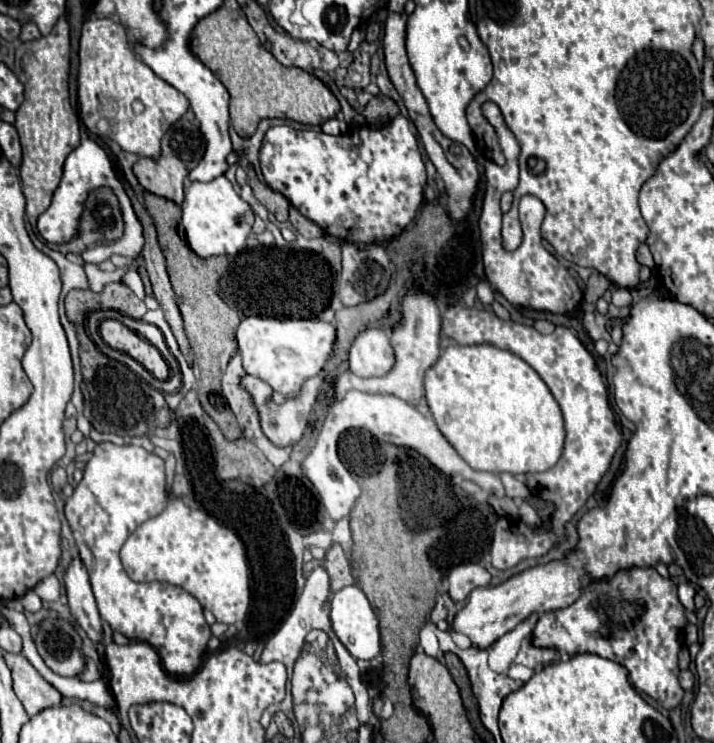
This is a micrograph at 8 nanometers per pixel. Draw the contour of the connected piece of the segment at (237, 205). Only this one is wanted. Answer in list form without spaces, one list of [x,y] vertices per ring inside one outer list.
[[[218,176],[212,182],[192,182],[182,202],[182,226],[186,230],[188,246],[200,258],[234,256],[244,248],[236,248],[238,242],[246,242],[254,224],[254,210],[240,198],[226,176]]]

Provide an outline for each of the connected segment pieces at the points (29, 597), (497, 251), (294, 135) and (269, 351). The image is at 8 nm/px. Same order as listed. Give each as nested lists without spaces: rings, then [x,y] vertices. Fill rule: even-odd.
[[[30,590],[26,596],[22,596],[20,602],[22,602],[24,610],[30,610],[30,612],[38,612],[38,610],[42,608],[42,600],[40,600],[32,590]]]
[[[484,102],[482,104],[482,114],[484,118],[494,126],[500,148],[506,156],[504,166],[486,166],[484,170],[484,180],[486,180],[486,190],[484,190],[484,202],[482,202],[482,214],[480,214],[480,232],[482,232],[482,256],[484,256],[484,270],[486,278],[490,284],[514,306],[526,306],[534,310],[546,310],[552,314],[566,314],[572,312],[580,302],[582,302],[582,292],[576,284],[576,280],[570,276],[570,272],[542,246],[542,236],[540,236],[540,224],[546,213],[546,208],[542,202],[532,195],[525,195],[519,202],[520,222],[524,238],[522,246],[518,246],[516,252],[508,252],[502,246],[502,220],[500,220],[500,196],[502,190],[514,190],[518,184],[518,154],[520,146],[506,126],[500,108],[494,102]]]
[[[398,114],[388,126],[352,128],[340,136],[274,126],[260,150],[266,184],[284,194],[328,234],[360,246],[398,236],[422,204],[426,170],[408,120]]]
[[[242,316],[238,326],[238,350],[244,358],[244,370],[268,382],[274,388],[274,400],[282,402],[294,396],[304,380],[322,372],[324,362],[332,354],[336,340],[334,324],[322,320],[290,320],[272,316]]]

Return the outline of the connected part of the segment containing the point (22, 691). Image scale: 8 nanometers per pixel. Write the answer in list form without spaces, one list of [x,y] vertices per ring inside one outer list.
[[[4,654],[6,664],[12,670],[12,686],[22,702],[28,716],[36,716],[38,712],[58,706],[62,702],[62,696],[56,688],[52,688],[36,670],[34,666],[22,656],[22,654]]]

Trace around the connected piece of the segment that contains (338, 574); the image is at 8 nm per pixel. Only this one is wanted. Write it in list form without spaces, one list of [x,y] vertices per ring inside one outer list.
[[[332,546],[326,550],[326,556],[322,560],[310,560],[304,564],[304,576],[308,576],[316,566],[326,568],[328,576],[330,576],[330,594],[338,592],[344,586],[354,584],[356,580],[350,574],[350,560],[344,554],[344,550],[340,546]]]

